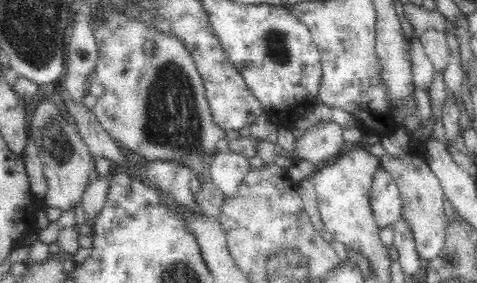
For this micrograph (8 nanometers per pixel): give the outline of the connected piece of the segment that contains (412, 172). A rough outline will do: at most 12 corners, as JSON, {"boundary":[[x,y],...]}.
{"boundary":[[384,152],[417,256],[443,247],[444,193],[422,157]]}

